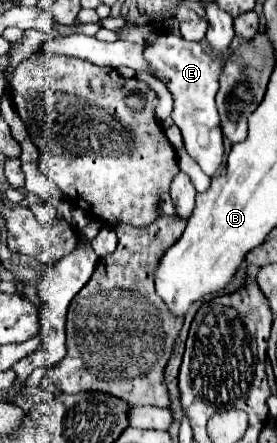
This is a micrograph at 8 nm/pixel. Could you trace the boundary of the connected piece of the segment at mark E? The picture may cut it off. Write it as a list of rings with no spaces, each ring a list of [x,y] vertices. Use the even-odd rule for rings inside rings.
[[[161,32],[155,46],[145,50],[145,60],[149,60],[149,64],[169,80],[167,88],[175,100],[173,120],[183,134],[185,148],[189,156],[201,166],[201,170],[207,176],[213,176],[223,162],[223,134],[219,126],[215,94],[219,90],[217,80],[225,58],[207,52],[205,48],[201,48],[199,42],[187,42],[181,36]]]

